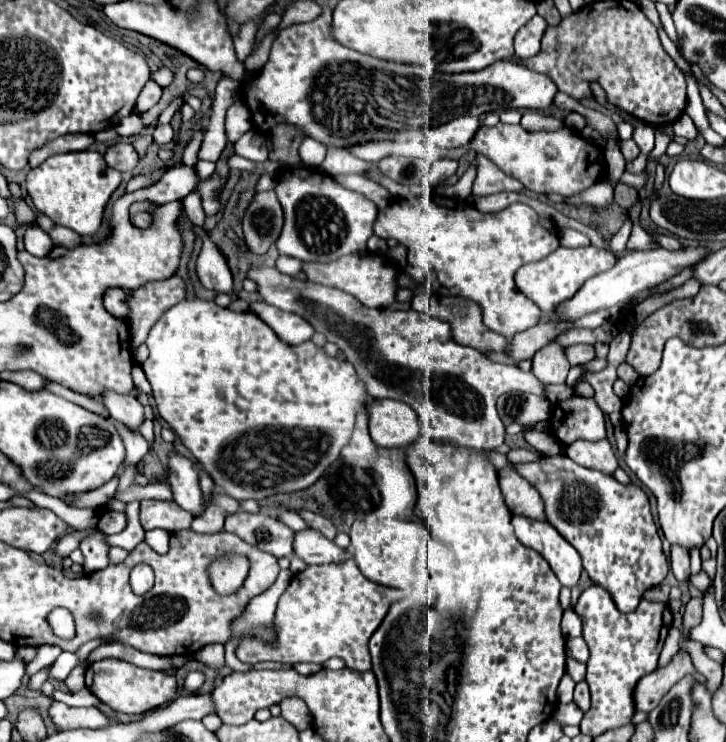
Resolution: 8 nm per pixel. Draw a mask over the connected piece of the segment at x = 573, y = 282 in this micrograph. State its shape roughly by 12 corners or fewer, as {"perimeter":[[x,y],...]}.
{"perimeter":[[558,248],[522,266],[516,286],[548,318],[588,278],[610,250]]}

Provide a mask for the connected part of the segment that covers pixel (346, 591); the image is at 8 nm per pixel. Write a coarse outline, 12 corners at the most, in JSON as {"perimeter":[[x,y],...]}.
{"perimeter":[[354,560],[308,566],[274,618],[278,642],[246,638],[248,664],[372,666],[368,640],[402,590]]}

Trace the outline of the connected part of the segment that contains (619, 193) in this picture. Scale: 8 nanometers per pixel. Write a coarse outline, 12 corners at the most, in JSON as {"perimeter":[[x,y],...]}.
{"perimeter":[[618,184],[614,188],[616,202],[630,208],[638,202],[632,186]]}

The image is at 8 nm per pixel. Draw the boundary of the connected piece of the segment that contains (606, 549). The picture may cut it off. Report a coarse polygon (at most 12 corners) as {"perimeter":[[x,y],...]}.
{"perimeter":[[566,454],[514,466],[592,584],[632,612],[668,574],[640,486]]}

